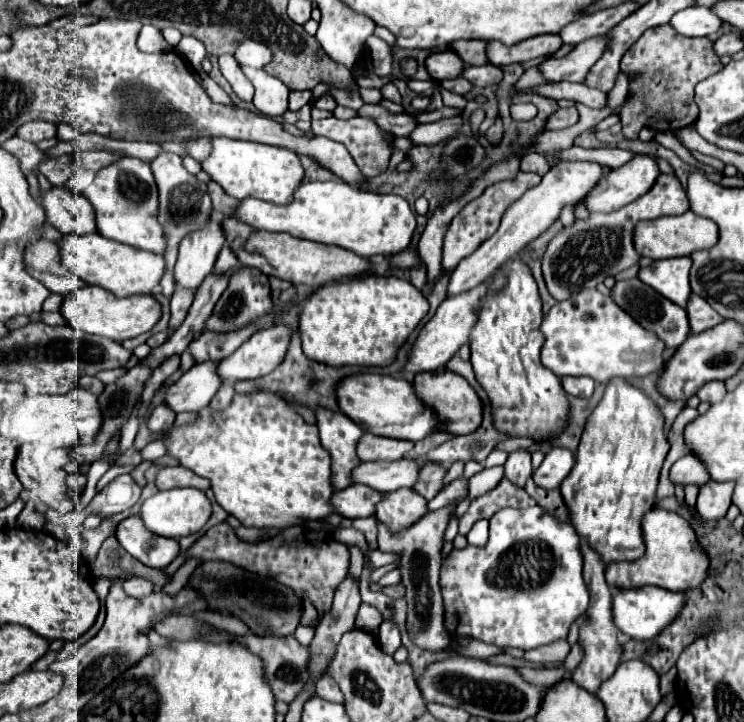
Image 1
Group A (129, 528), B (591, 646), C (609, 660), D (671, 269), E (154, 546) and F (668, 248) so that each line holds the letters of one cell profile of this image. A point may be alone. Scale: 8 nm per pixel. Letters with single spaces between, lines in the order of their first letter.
A E
B C
D
F

